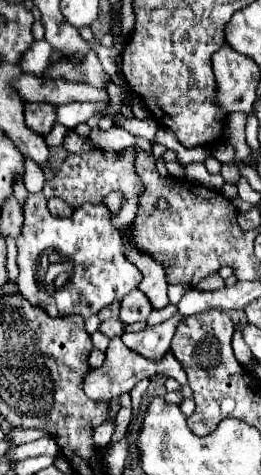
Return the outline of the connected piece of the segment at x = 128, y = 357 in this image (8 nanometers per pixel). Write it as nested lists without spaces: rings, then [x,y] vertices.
[[[112,339],[108,349],[106,349],[106,359],[102,363],[102,367],[96,367],[96,369],[90,369],[84,377],[84,393],[92,399],[92,401],[112,401],[116,397],[120,397],[122,393],[130,391],[138,381],[146,379],[146,377],[152,377],[154,373],[164,373],[172,379],[176,379],[180,385],[186,385],[186,373],[182,371],[182,365],[174,359],[174,355],[166,355],[160,363],[152,363],[152,361],[146,361],[144,357],[140,357],[136,351],[130,351],[120,339]]]

